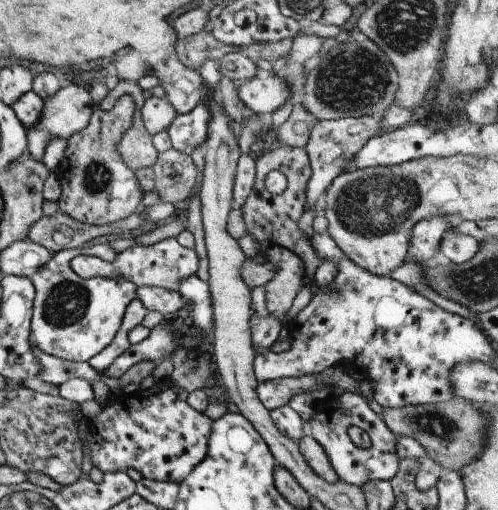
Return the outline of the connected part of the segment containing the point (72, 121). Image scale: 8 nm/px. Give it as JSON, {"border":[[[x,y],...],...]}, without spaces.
{"border":[[[66,81],[63,89],[60,89],[57,95],[53,95],[52,98],[43,101],[44,109],[41,117],[36,124],[33,124],[32,128],[27,129],[28,152],[38,163],[43,164],[45,147],[50,138],[68,140],[73,134],[76,134],[88,125],[94,109],[88,91],[88,87],[84,89]]]}

